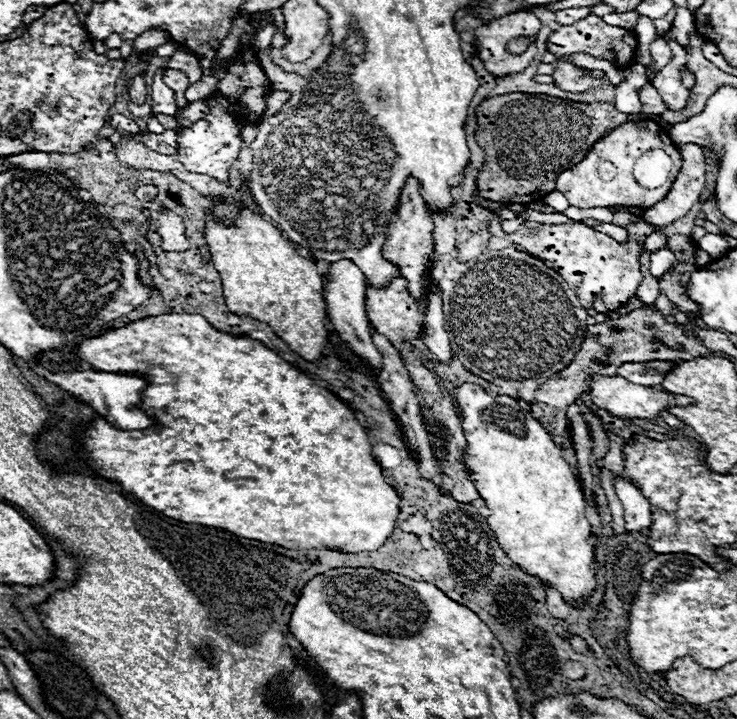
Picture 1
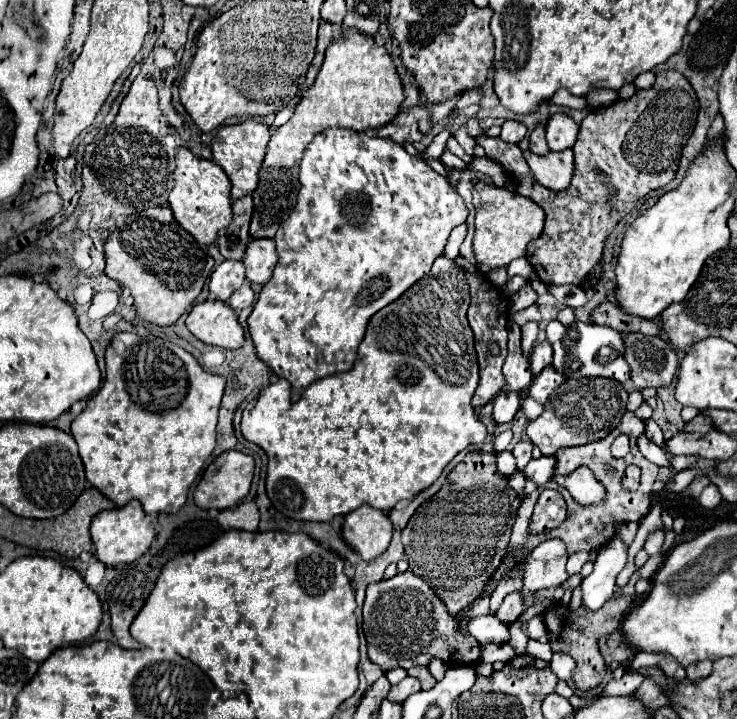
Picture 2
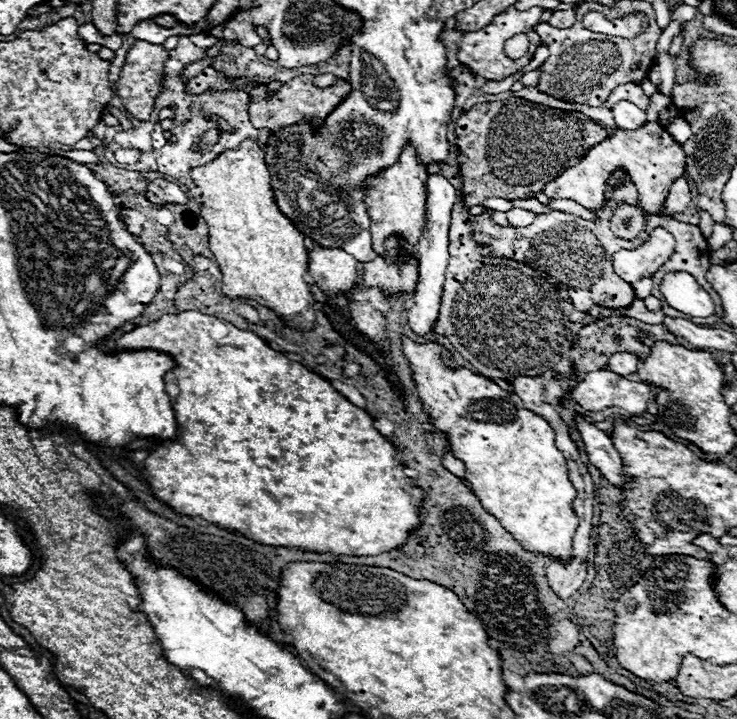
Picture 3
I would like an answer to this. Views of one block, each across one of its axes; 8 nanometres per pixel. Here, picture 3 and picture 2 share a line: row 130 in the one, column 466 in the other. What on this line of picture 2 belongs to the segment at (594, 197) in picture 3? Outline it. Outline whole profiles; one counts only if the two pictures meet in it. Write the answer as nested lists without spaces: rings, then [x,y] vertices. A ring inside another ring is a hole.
[[[402,572],[396,574],[390,580],[382,580],[380,584],[368,584],[366,588],[366,600],[364,600],[364,636],[368,642],[368,658],[382,668],[382,672],[388,672],[392,668],[412,668],[412,666],[428,666],[428,660],[440,658],[448,668],[452,666],[474,666],[480,662],[480,644],[464,630],[468,626],[468,616],[452,616],[448,614],[444,602],[434,594],[434,590],[416,574]]]

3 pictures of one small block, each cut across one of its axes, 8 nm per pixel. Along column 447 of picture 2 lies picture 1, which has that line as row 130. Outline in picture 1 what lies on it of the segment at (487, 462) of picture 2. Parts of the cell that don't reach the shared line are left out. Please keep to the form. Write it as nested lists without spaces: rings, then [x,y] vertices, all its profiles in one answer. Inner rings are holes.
[[[512,92],[484,100],[476,110],[476,118],[478,130],[474,136],[486,152],[484,170],[478,176],[480,196],[492,202],[528,206],[552,192],[556,176],[578,164],[608,128],[628,118],[642,120],[644,114],[628,116],[608,102],[582,104],[548,94]]]

